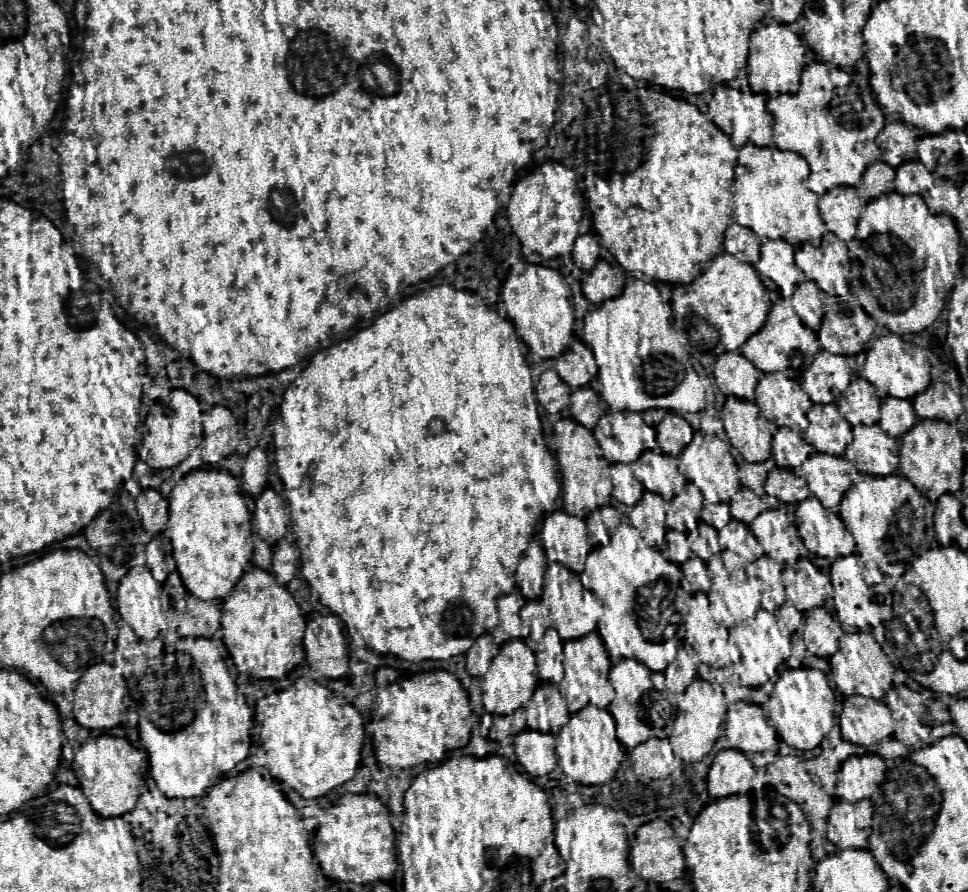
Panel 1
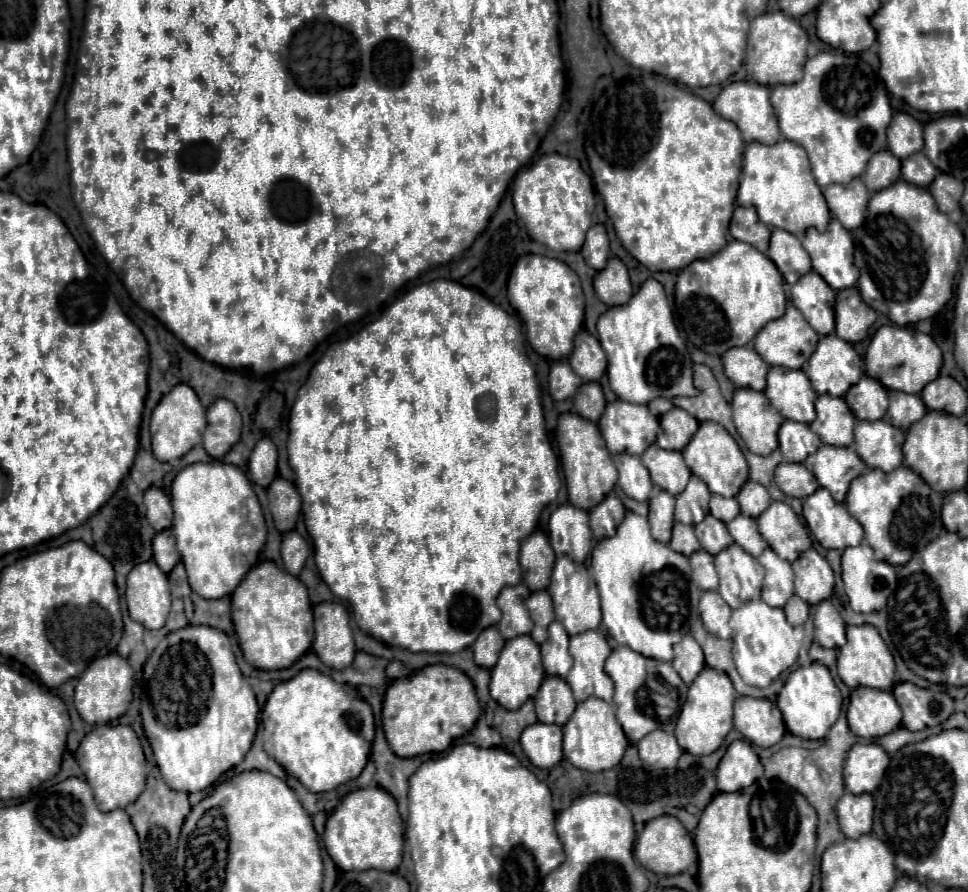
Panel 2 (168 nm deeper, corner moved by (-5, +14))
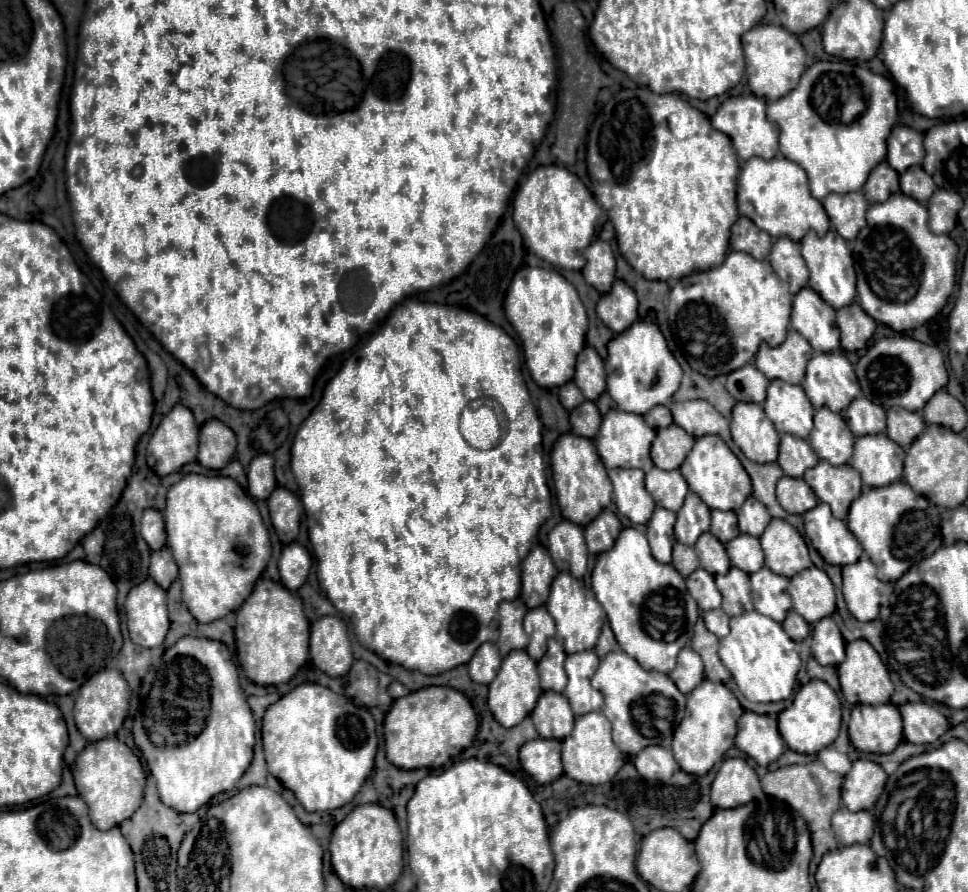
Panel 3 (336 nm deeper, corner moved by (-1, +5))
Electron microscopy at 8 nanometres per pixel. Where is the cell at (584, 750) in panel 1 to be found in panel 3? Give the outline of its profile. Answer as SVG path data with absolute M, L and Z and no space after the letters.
M590 712L576 718L572 734L562 740L562 764L566 776L584 784L604 784L624 766L624 754L612 742L612 728L602 712Z

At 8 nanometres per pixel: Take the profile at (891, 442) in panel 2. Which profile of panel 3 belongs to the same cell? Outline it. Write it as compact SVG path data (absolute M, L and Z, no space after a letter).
M886 434L860 436L854 442L850 466L860 470L866 486L888 486L902 476L904 450Z

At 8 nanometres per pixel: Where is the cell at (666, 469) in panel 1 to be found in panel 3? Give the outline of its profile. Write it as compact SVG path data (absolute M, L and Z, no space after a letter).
M652 468L646 474L646 490L654 496L658 506L678 512L688 494L688 484L678 470L666 472L660 468Z

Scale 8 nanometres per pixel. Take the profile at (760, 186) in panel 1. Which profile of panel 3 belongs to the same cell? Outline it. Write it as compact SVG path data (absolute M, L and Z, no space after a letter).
M776 156L772 160L750 158L744 162L738 176L738 210L742 216L748 216L760 230L768 232L770 236L786 236L794 242L800 242L810 230L826 234L830 228L824 206L810 194L804 168L784 156Z

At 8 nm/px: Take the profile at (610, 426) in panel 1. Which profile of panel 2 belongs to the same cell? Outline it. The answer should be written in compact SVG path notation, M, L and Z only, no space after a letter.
M620 399L606 405L598 427L612 455L642 455L644 449L656 441L656 433L660 429L658 419L648 411L646 405L634 405Z

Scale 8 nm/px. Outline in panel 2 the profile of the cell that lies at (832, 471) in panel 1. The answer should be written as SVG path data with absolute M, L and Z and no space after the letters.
M822 445L812 457L804 461L806 469L814 473L816 481L826 487L836 501L844 501L850 481L866 471L864 461L852 447L832 447Z

